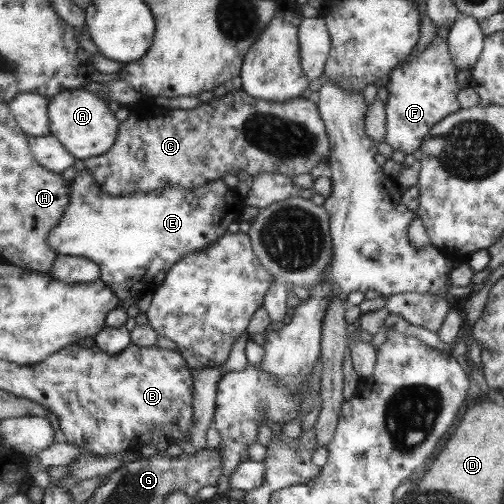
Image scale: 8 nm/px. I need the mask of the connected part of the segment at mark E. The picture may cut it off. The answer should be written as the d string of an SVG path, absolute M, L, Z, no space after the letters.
M84 168L71 180L73 193L71 203L62 217L60 224L49 234L48 244L59 256L85 257L97 263L102 271L102 280L115 291L121 300L139 297L152 287L153 277L160 271L166 271L191 252L202 251L211 247L215 241L225 235L225 228L238 222L244 206L237 200L229 200L229 187L222 179L205 183L193 189L179 185L147 192L111 195L95 181L95 177Z

